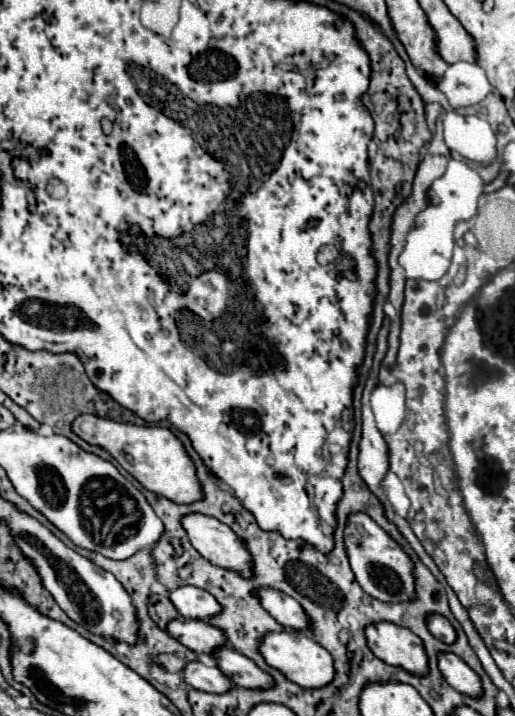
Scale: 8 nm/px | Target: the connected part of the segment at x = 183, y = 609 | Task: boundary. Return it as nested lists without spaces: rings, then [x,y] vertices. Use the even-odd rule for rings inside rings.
[[[181,585],[169,591],[169,599],[179,611],[179,615],[183,615],[185,619],[205,621],[211,615],[219,613],[219,603],[215,601],[215,597],[211,597],[211,593],[207,593],[205,589],[193,585]]]

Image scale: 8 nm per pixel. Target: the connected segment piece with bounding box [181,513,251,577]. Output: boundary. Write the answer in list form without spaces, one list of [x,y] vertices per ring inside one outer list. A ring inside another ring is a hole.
[[[201,513],[183,515],[181,525],[187,531],[191,545],[207,561],[225,569],[235,569],[245,577],[251,575],[251,555],[227,525]]]

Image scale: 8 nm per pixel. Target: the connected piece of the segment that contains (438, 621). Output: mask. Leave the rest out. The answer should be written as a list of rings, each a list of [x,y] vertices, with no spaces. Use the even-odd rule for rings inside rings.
[[[429,613],[427,615],[427,627],[429,627],[429,631],[437,637],[437,639],[441,639],[443,643],[453,643],[455,641],[455,629],[451,627],[451,623],[443,617],[443,615],[439,615],[439,613]]]

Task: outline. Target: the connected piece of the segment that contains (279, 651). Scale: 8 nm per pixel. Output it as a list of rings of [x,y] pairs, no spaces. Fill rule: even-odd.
[[[283,629],[283,631],[271,631],[271,633],[265,633],[261,639],[259,639],[259,653],[263,655],[265,663],[271,665],[273,669],[281,671],[289,681],[301,685],[301,687],[323,687],[327,685],[333,675],[335,675],[335,669],[333,669],[333,657],[307,633],[303,631],[295,631],[295,629]]]

